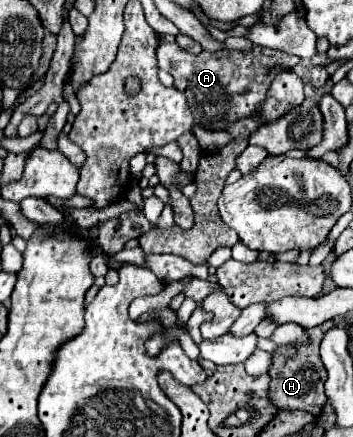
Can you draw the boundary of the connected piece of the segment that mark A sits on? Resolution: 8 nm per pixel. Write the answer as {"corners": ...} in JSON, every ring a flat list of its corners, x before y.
{"corners":[[163,42,157,48,159,68,167,70,175,78,175,88,187,96,193,120,197,126,217,132,227,130,229,124,257,116,265,94,279,72,291,70,301,58,277,52,271,48,253,46,247,52,225,50,225,52,201,52,197,56,181,52,177,44]]}

